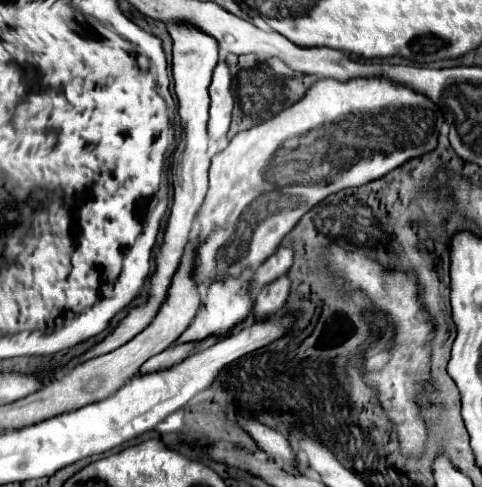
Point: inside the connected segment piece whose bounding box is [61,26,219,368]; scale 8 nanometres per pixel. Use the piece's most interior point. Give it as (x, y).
(195, 56)

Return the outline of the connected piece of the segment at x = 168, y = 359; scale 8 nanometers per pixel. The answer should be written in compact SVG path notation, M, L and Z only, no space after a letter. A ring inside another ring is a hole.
M207 336L205 340L199 340L199 342L185 342L185 344L173 344L173 348L167 348L165 352L153 356L151 360L147 360L143 366L141 366L141 374L151 374L151 372L159 372L159 370L169 370L173 368L175 364L183 362L185 358L209 348L211 344L215 344L215 338L213 336Z

